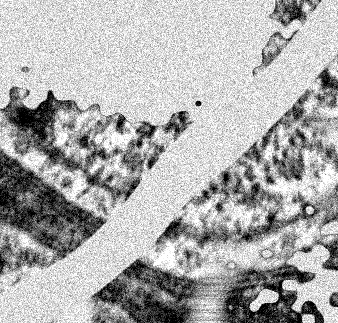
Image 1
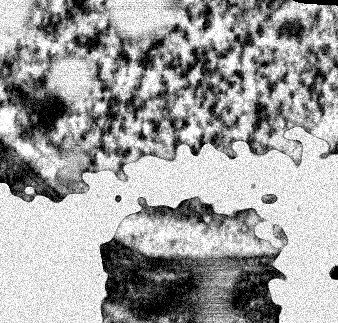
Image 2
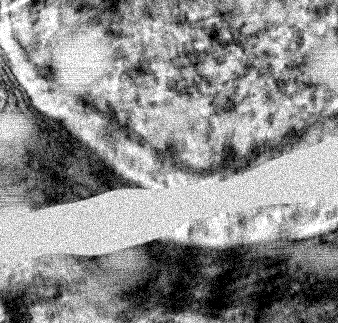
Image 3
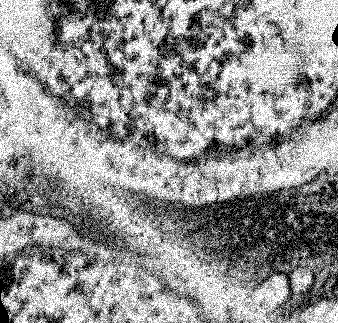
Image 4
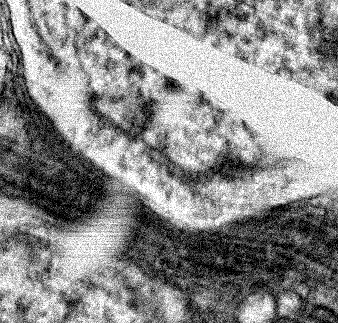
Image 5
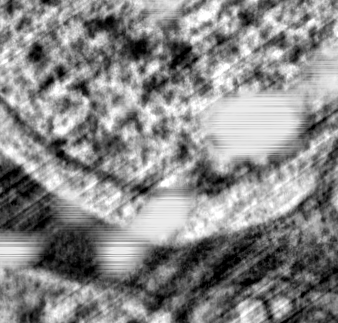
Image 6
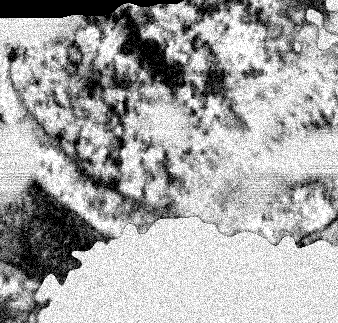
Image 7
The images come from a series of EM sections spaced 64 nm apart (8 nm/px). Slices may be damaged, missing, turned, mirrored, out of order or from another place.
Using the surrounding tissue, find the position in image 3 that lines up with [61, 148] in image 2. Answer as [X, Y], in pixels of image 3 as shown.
[98, 106]

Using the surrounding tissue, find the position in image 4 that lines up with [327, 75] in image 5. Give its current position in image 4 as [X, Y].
[288, 96]

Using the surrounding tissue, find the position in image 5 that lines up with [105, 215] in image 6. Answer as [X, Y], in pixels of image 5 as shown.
[128, 180]

